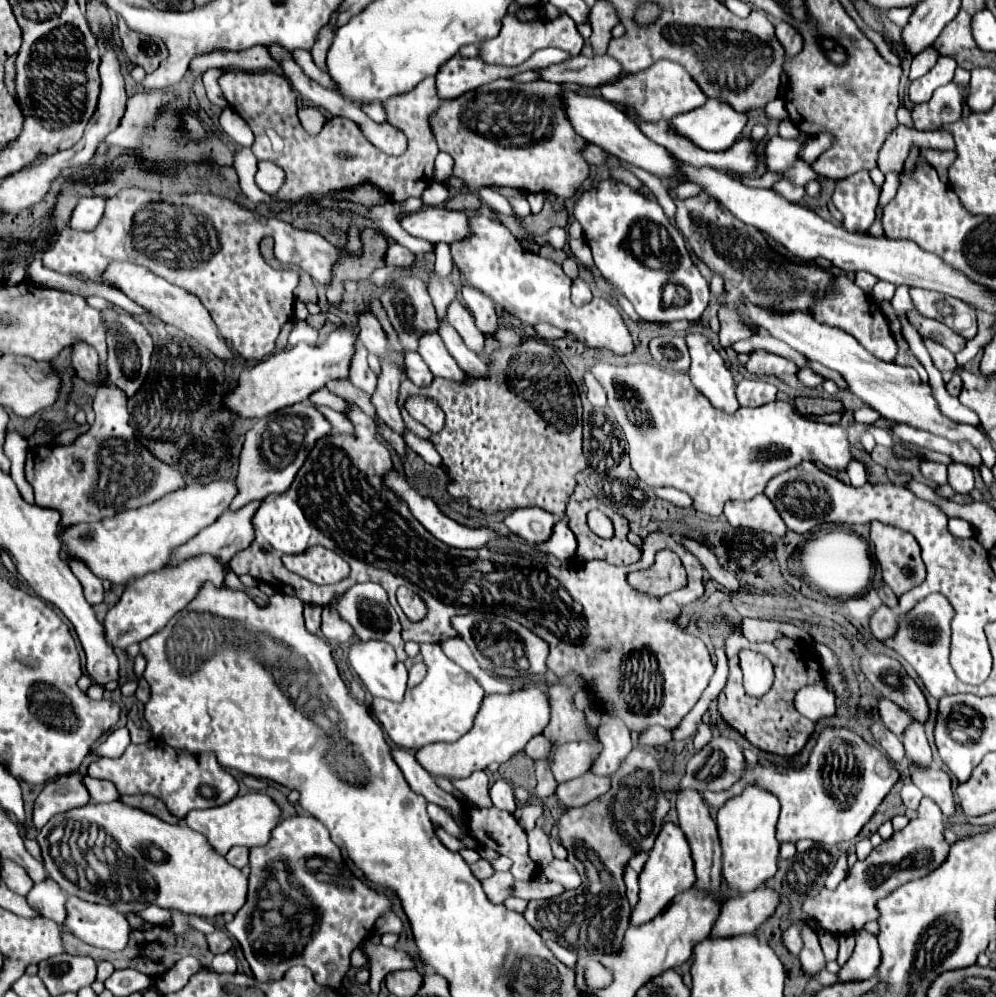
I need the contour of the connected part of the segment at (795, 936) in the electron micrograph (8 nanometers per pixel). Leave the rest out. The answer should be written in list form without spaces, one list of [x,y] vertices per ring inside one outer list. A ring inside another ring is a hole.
[[[797,923],[797,925],[789,927],[789,929],[783,933],[783,943],[785,943],[785,947],[789,949],[789,953],[791,953],[791,955],[799,955],[801,947],[803,947],[801,927],[803,927],[803,923]]]

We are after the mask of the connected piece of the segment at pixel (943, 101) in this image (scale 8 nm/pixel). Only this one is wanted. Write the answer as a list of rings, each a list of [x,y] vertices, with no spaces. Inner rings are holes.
[[[951,81],[945,87],[939,87],[933,93],[931,101],[915,105],[911,109],[911,119],[915,129],[935,131],[941,129],[943,123],[953,123],[961,119],[963,103],[967,101],[967,95],[969,95],[969,87],[957,85],[955,81]]]

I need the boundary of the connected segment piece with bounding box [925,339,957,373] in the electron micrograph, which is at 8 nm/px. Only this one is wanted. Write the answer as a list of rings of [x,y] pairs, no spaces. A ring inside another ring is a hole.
[[[925,339],[925,347],[927,347],[927,351],[929,351],[929,355],[931,355],[931,359],[939,371],[951,371],[951,373],[957,371],[955,355],[949,349],[941,347],[939,343],[935,343],[931,339]]]

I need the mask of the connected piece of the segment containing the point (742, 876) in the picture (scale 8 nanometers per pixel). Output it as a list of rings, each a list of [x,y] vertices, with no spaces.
[[[747,785],[739,797],[731,797],[717,813],[717,829],[719,829],[719,839],[723,847],[723,875],[727,879],[727,885],[737,891],[737,893],[747,893],[755,891],[765,885],[769,877],[775,875],[777,871],[777,857],[779,857],[779,841],[775,837],[775,825],[779,817],[779,801],[777,797],[761,789],[757,785]]]

